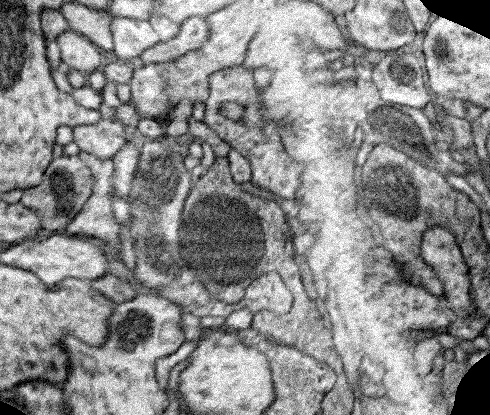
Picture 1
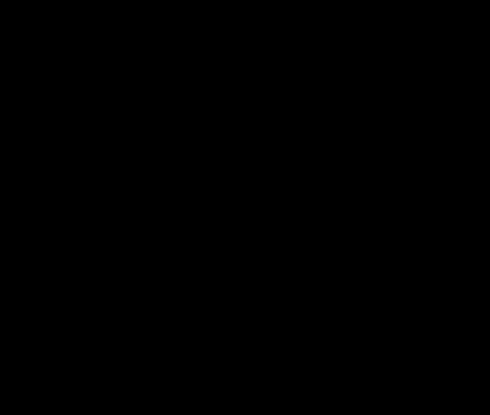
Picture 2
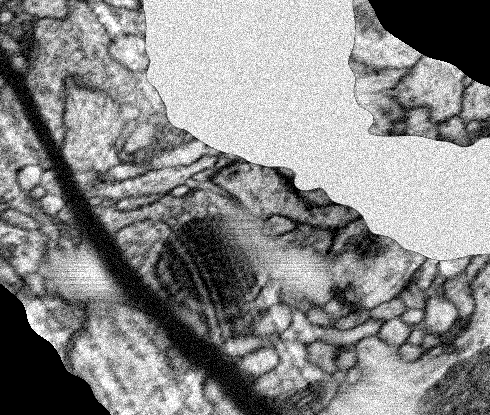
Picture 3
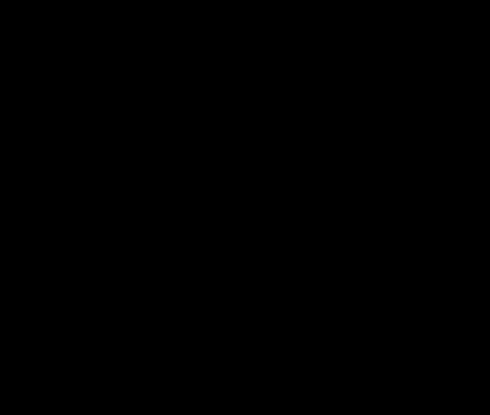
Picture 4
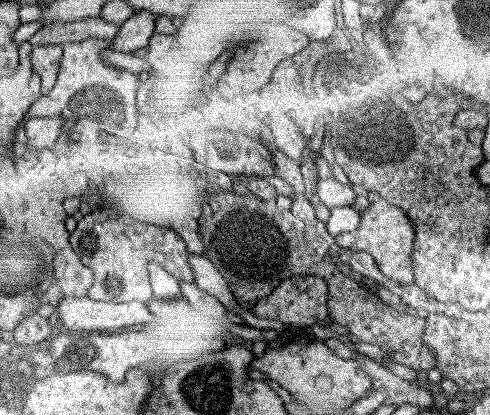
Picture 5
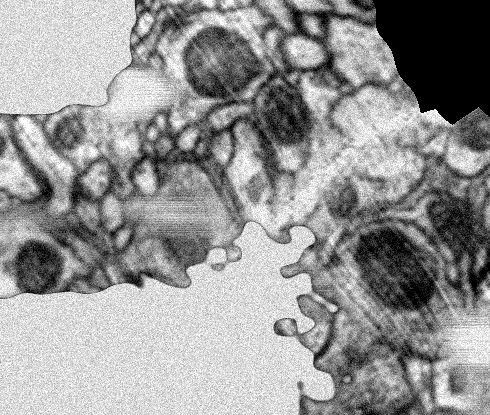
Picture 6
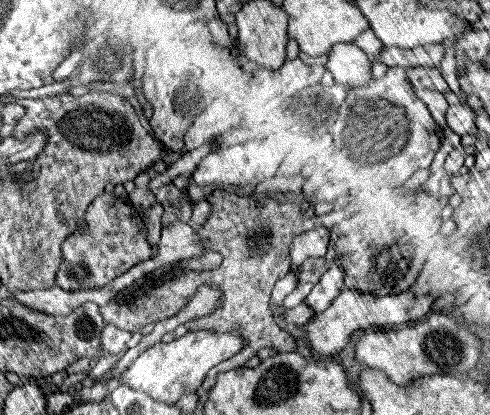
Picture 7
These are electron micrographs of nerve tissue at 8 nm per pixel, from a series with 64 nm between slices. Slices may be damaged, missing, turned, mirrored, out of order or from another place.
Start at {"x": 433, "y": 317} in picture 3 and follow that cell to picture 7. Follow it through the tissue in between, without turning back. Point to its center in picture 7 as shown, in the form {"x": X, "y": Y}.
{"x": 459, "y": 118}

